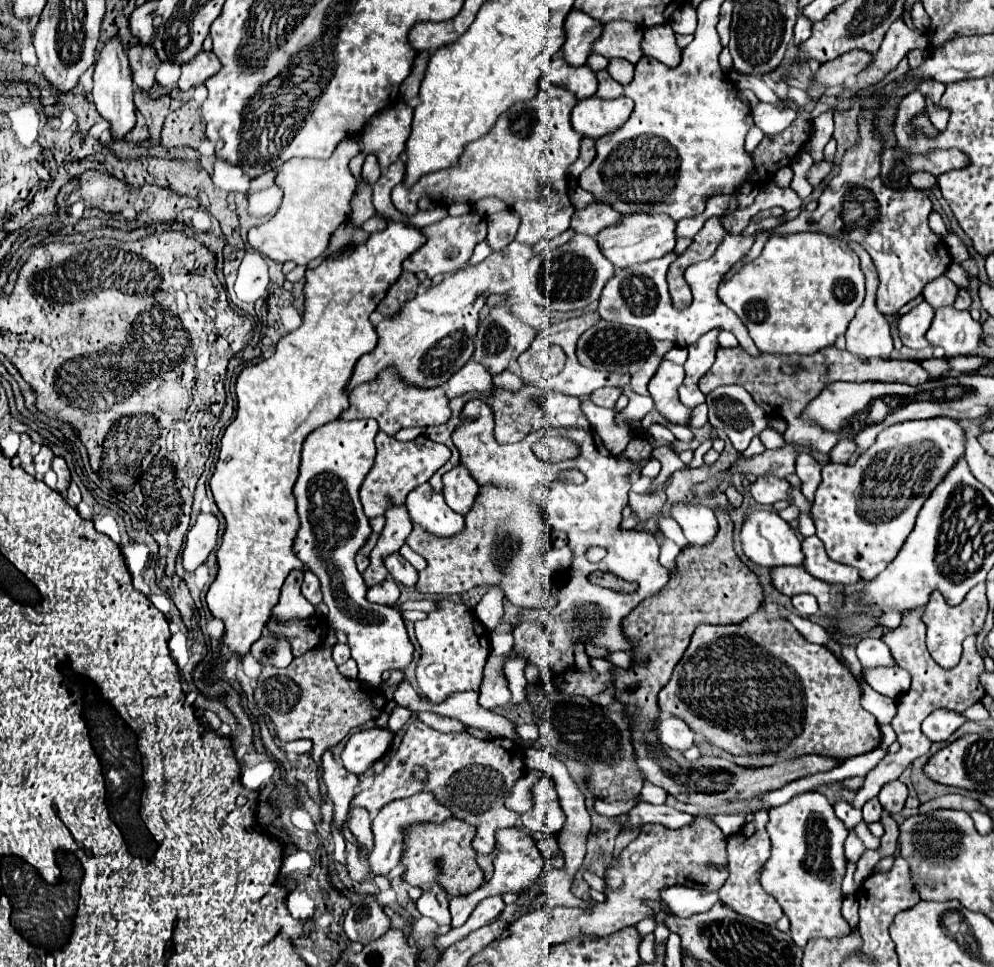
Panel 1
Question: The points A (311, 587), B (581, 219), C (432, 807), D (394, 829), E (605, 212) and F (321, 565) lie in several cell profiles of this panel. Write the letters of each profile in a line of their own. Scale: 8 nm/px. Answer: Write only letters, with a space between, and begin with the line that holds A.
A
B E
C D
F

